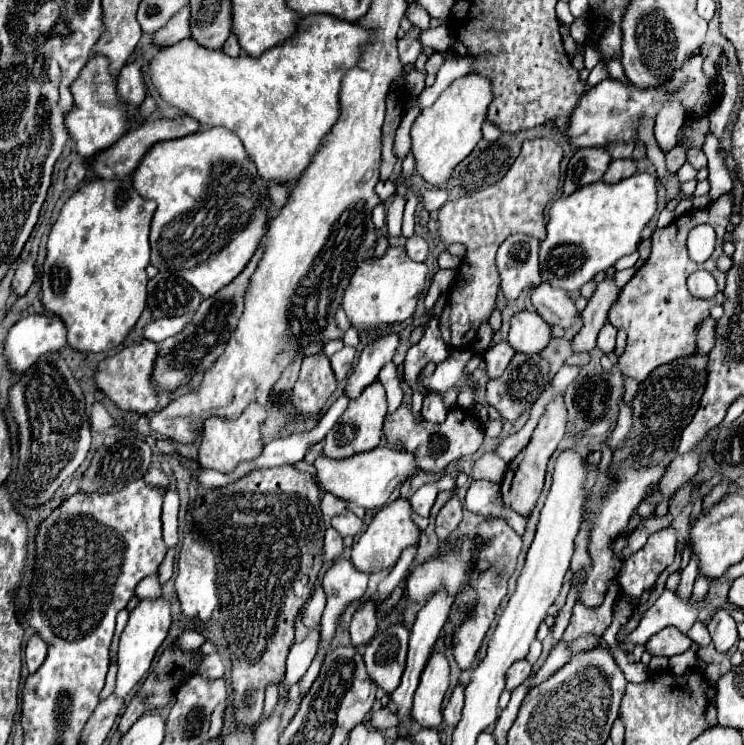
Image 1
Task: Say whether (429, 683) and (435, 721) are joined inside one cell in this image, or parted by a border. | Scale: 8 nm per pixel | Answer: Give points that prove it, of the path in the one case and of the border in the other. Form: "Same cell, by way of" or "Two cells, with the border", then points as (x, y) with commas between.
Same cell, by way of (429, 702)

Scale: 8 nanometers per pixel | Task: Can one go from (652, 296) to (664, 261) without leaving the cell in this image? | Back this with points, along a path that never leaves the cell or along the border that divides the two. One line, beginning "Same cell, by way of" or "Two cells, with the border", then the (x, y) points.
Same cell, by way of (654, 285)

